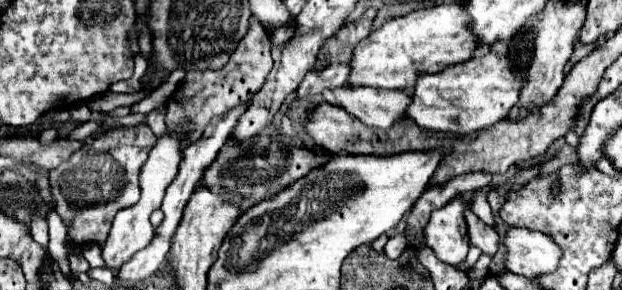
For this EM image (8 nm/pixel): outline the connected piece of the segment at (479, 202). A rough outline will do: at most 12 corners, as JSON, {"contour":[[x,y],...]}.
{"contour":[[488,188],[472,198],[472,212],[488,226],[496,226],[494,212],[486,202]]}

